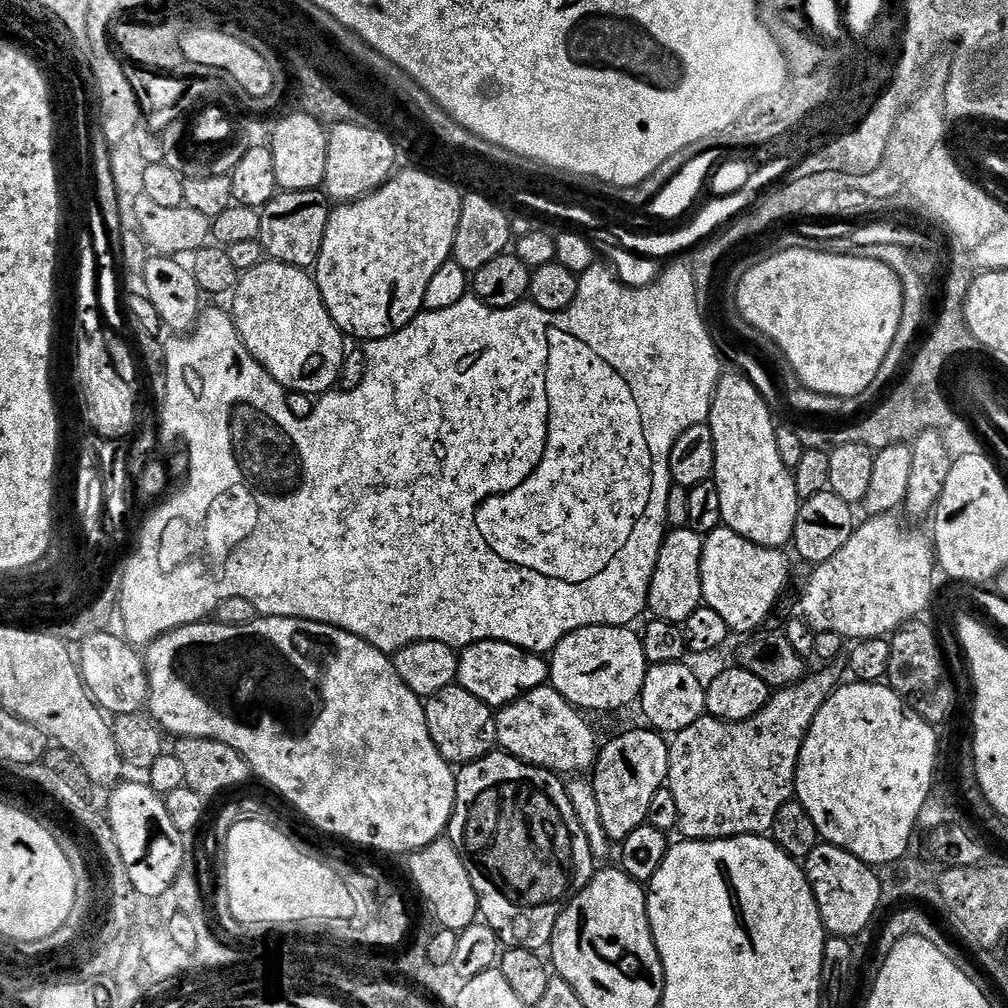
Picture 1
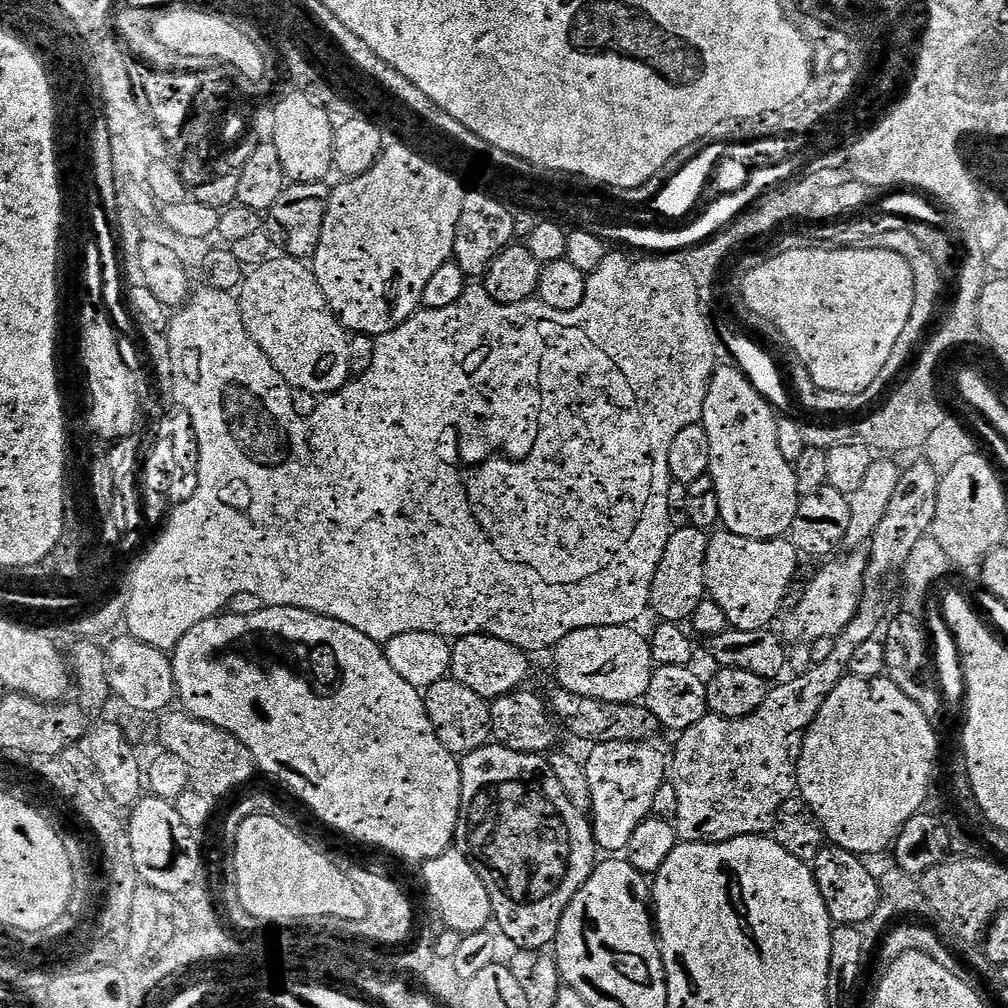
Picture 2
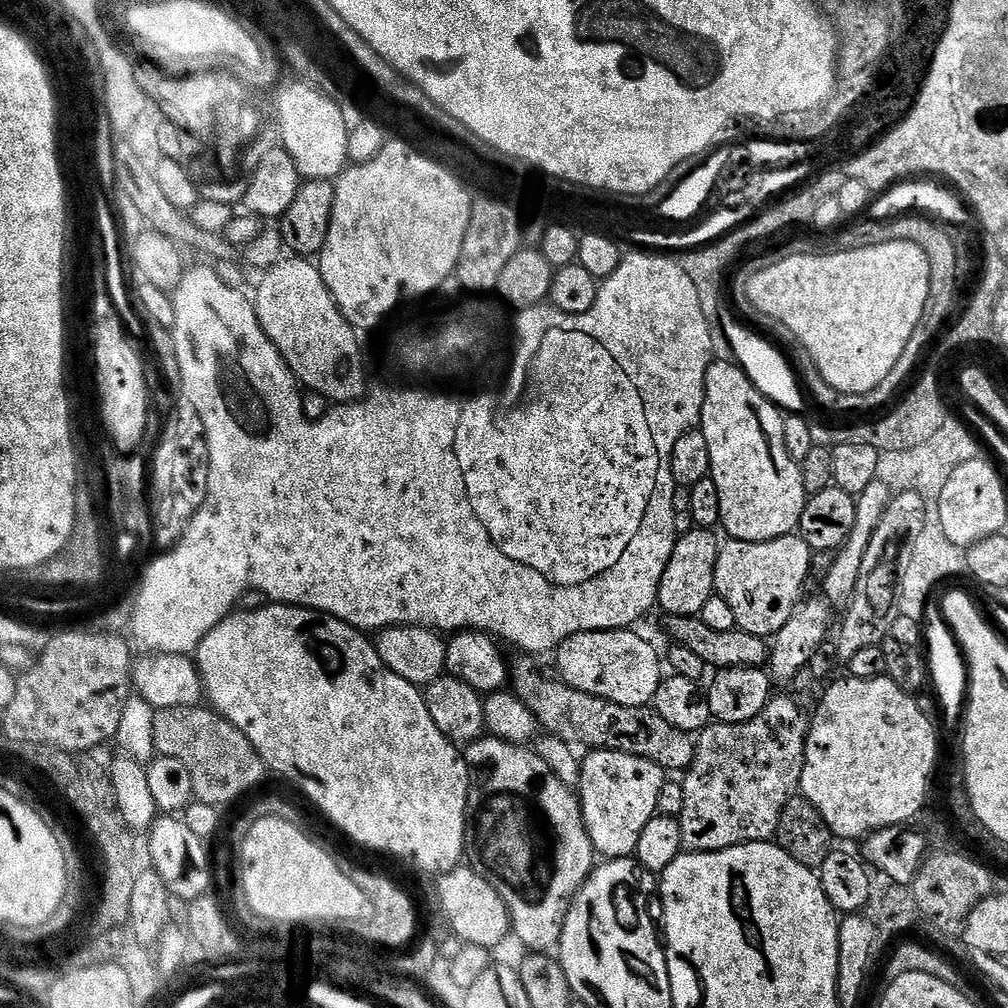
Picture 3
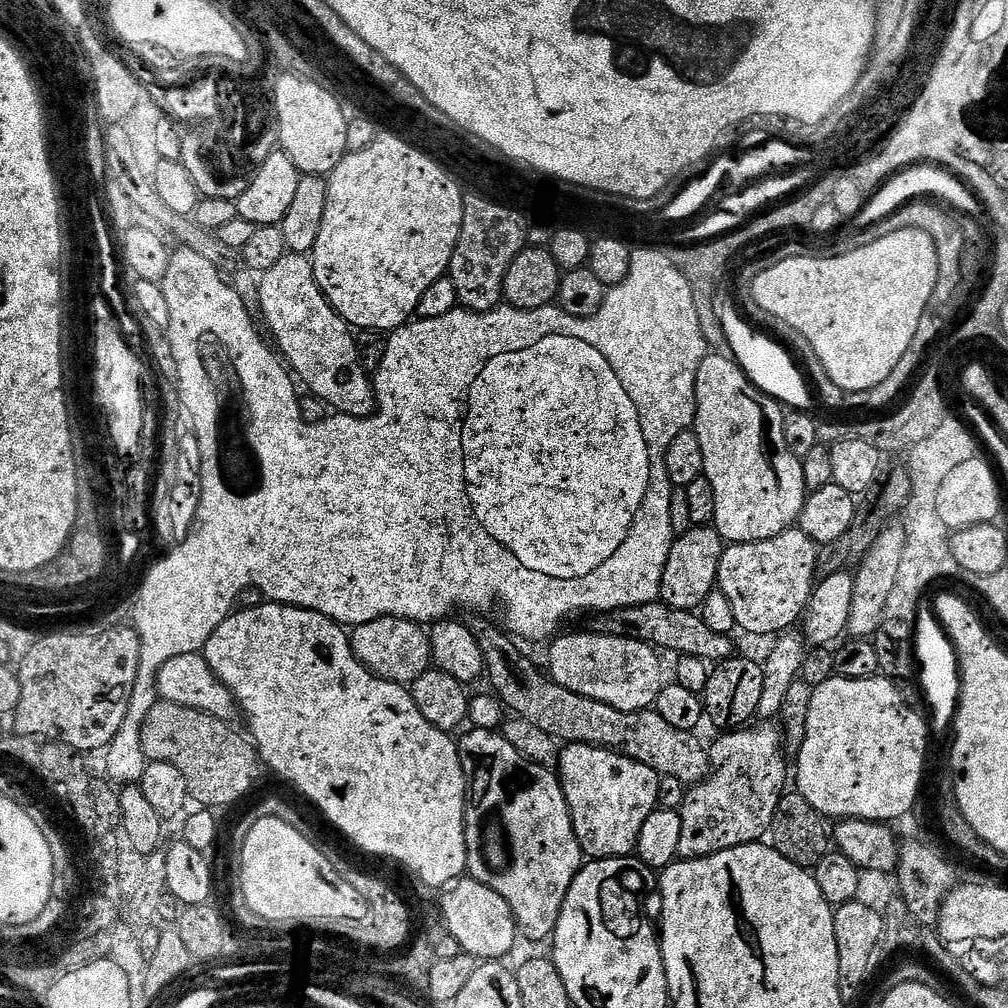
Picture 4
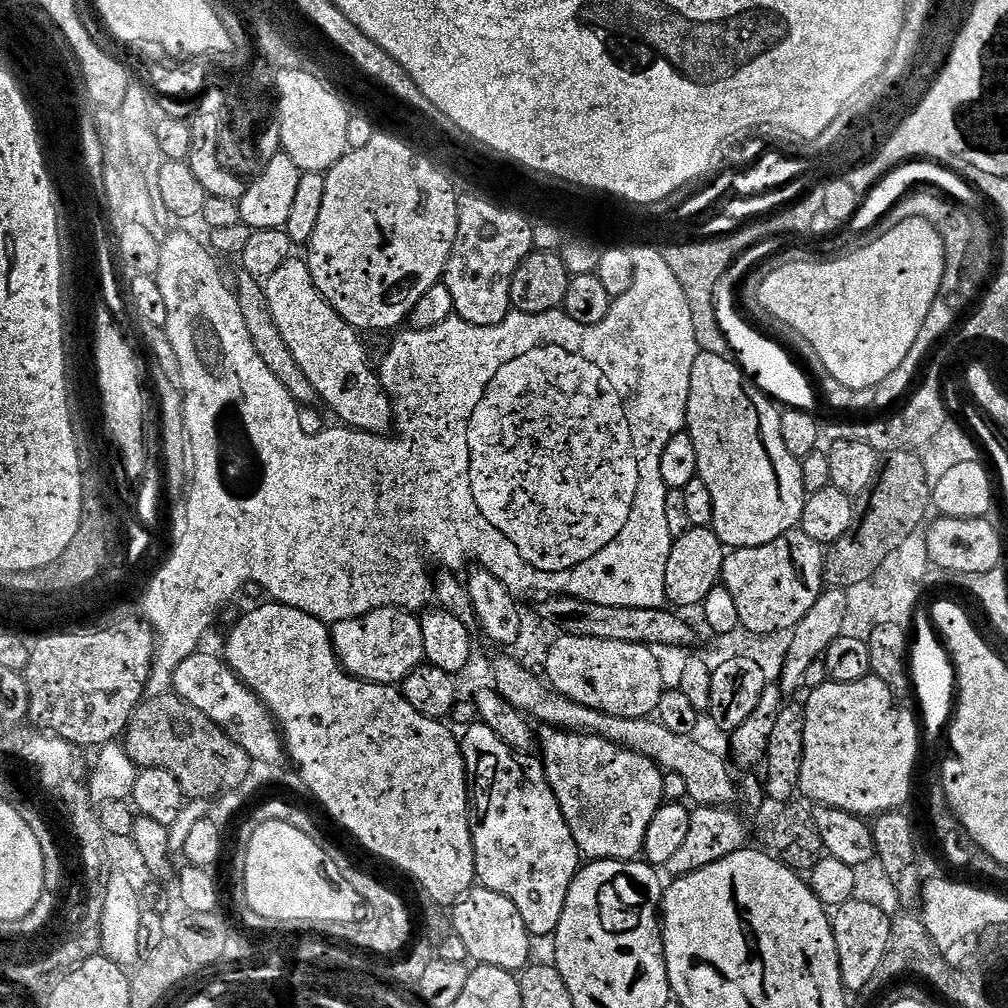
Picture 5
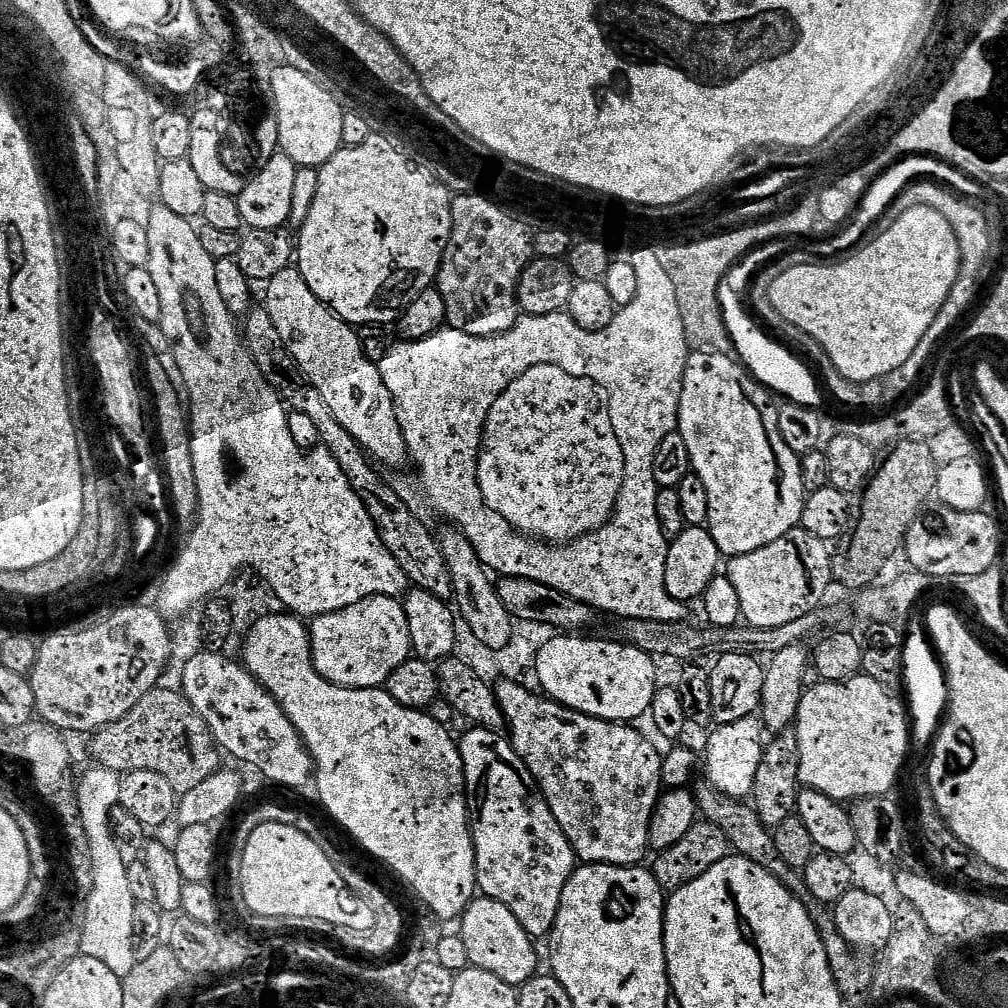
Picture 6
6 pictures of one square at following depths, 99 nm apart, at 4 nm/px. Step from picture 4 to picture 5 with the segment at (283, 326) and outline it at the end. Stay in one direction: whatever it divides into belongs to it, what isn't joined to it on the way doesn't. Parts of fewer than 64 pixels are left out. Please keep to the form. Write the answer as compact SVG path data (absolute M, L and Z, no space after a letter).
M304 258L282 262L278 270L268 277L266 291L270 302L270 314L274 314L274 326L278 326L294 362L310 378L317 397L328 403L328 408L341 420L341 425L357 428L360 432L384 434L393 427L392 400L384 392L380 377L368 365L364 348L360 345L357 329L347 324L328 305L328 300L314 286Z

